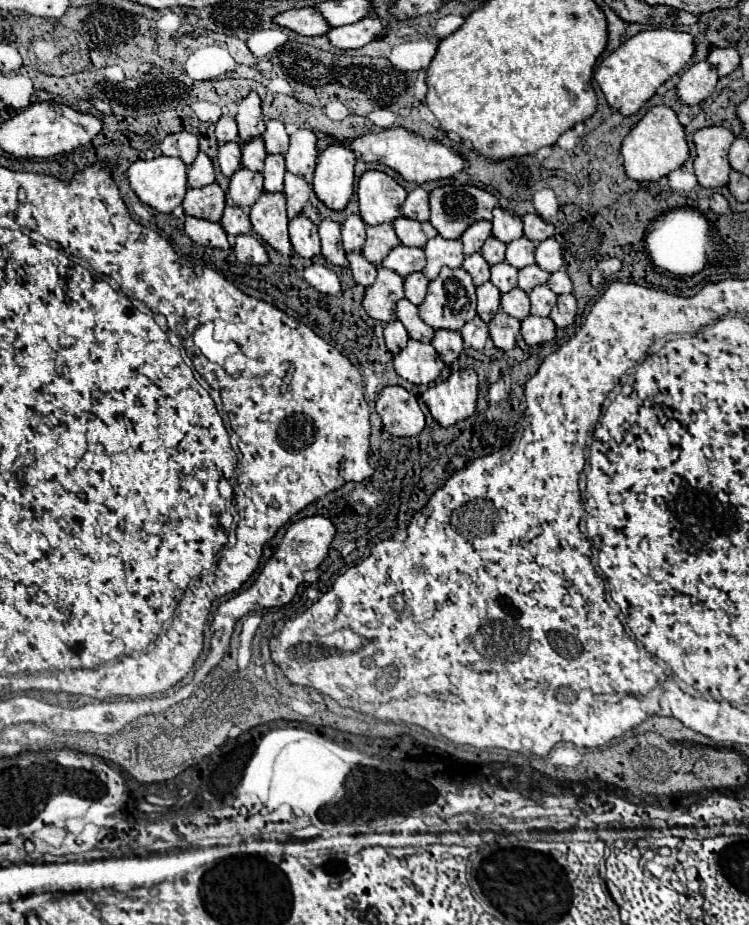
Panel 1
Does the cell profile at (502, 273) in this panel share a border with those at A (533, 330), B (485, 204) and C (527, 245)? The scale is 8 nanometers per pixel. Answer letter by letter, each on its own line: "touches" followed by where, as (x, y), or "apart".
A: apart
B: apart
C: touches (511, 264)

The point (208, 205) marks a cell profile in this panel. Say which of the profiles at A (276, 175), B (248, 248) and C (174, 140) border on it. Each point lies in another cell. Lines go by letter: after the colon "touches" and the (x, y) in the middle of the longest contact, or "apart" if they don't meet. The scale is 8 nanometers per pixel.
A: apart
B: apart
C: apart

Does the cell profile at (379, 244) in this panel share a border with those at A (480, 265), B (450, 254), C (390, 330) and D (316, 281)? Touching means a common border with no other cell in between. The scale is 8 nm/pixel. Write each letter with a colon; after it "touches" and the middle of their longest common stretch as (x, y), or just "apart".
A: apart
B: apart
C: apart
D: apart

